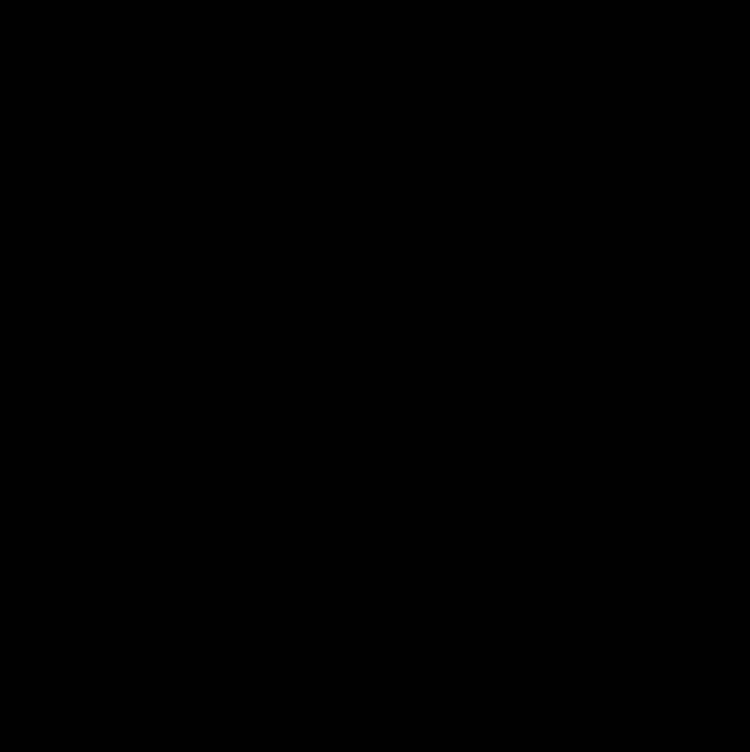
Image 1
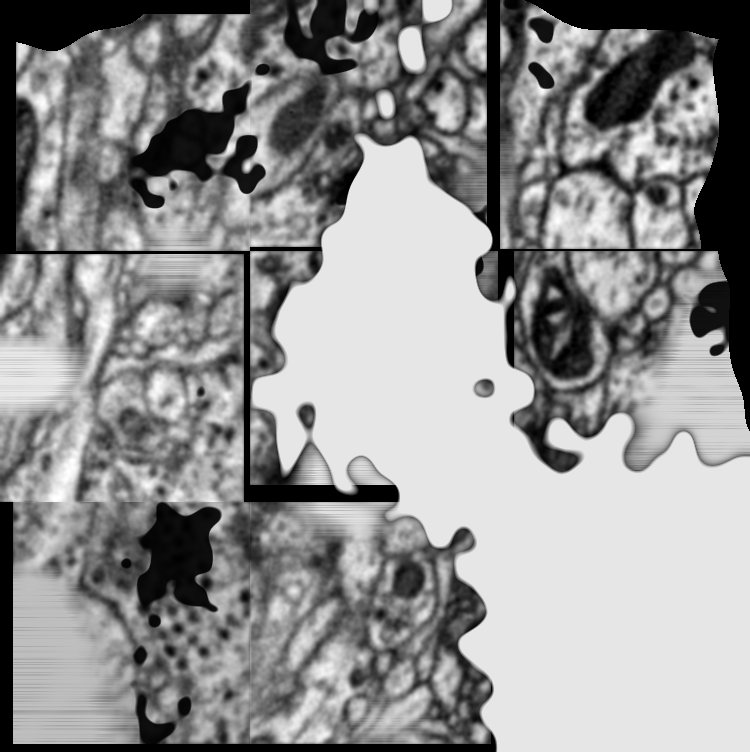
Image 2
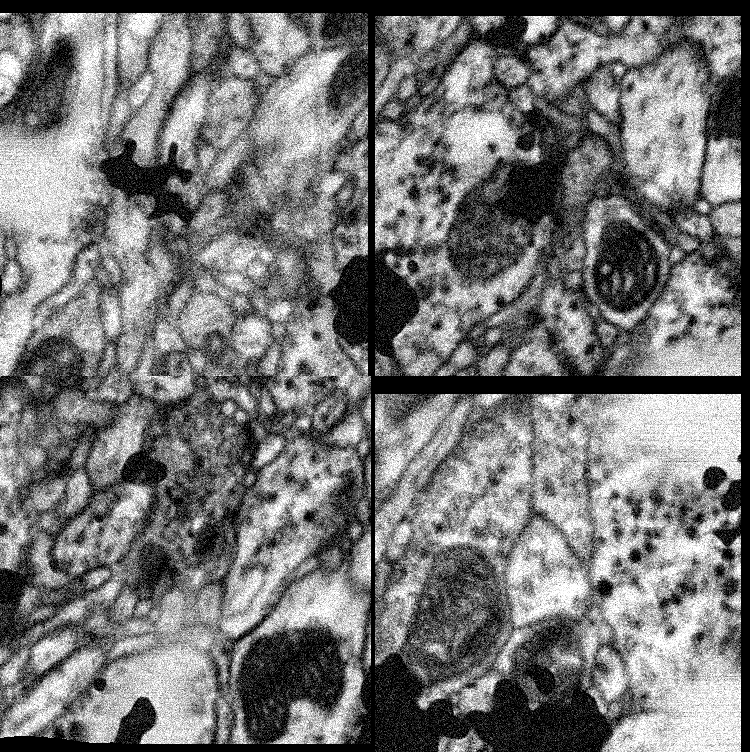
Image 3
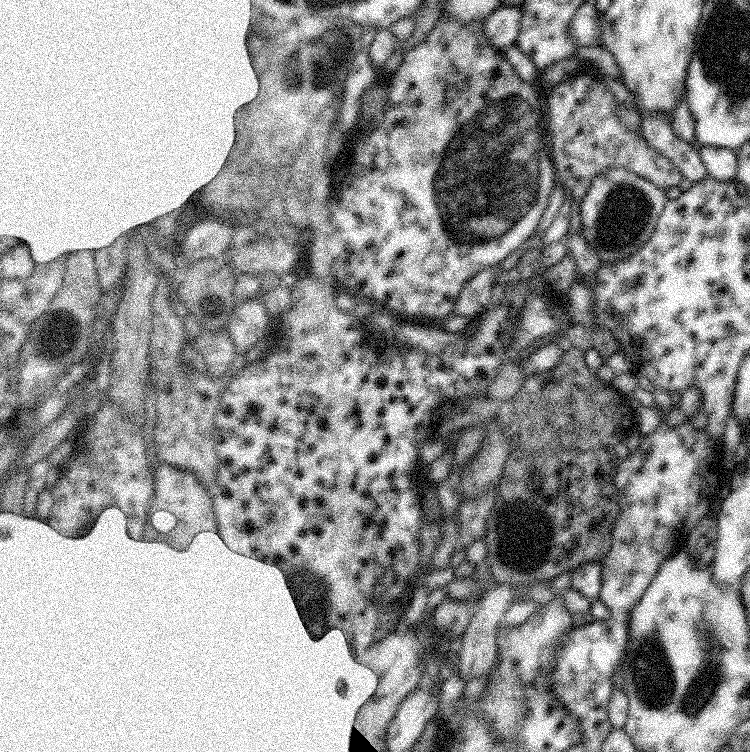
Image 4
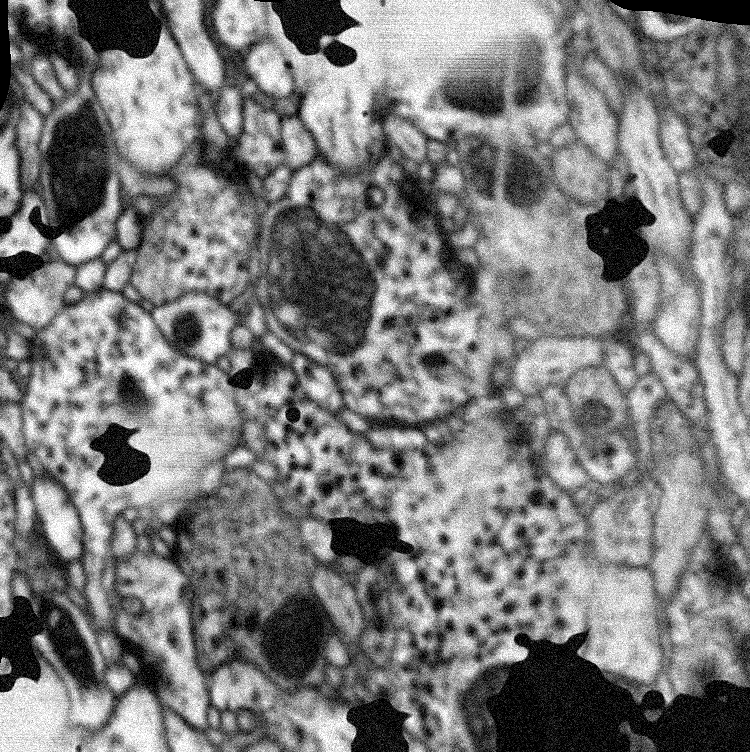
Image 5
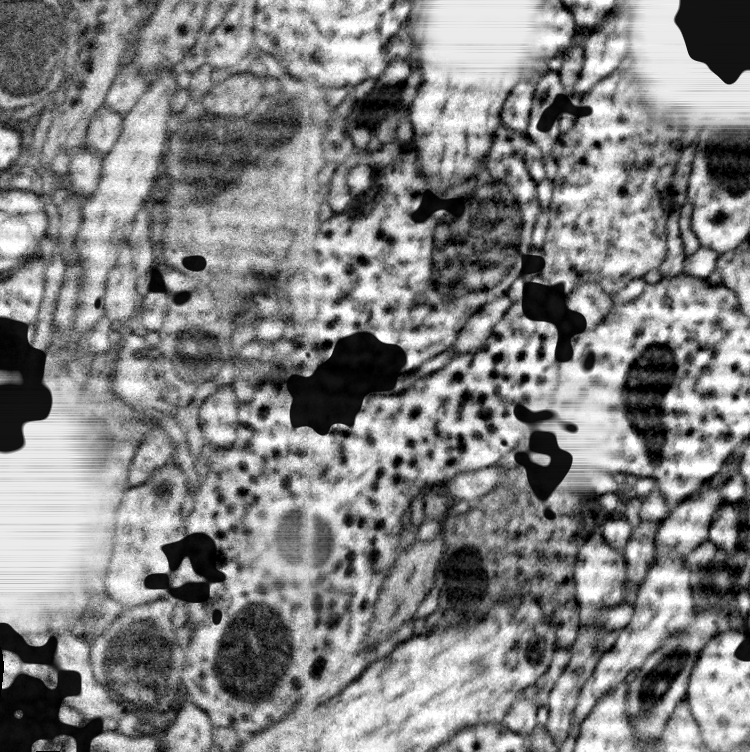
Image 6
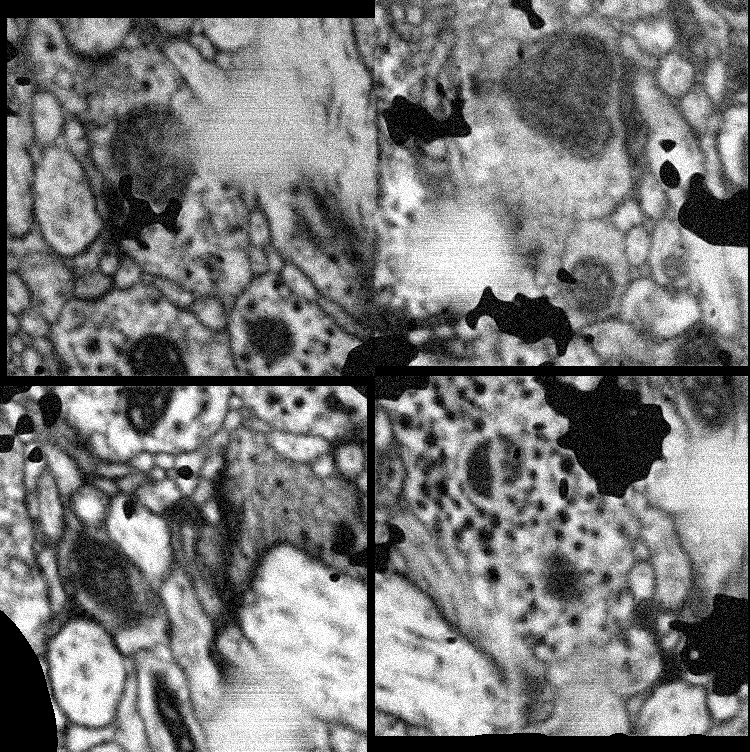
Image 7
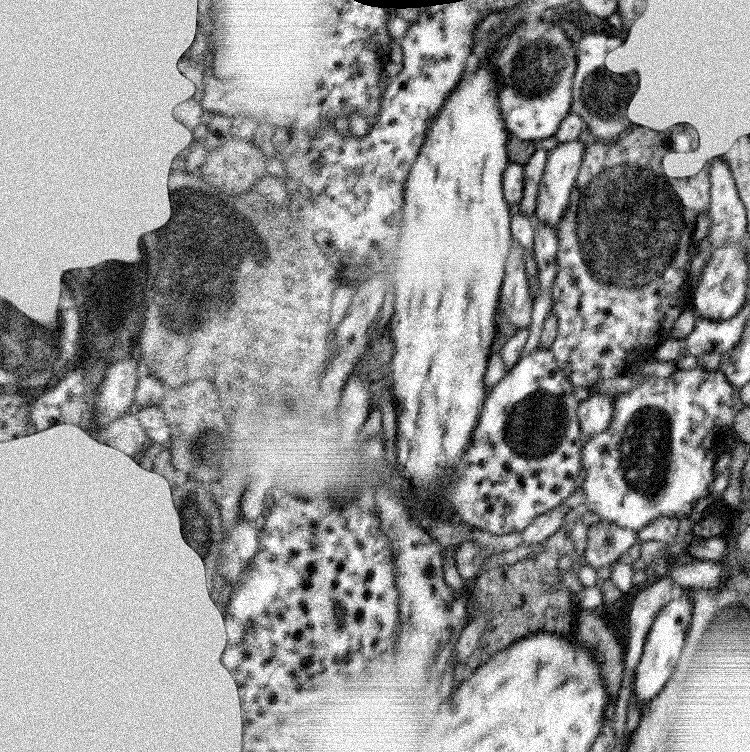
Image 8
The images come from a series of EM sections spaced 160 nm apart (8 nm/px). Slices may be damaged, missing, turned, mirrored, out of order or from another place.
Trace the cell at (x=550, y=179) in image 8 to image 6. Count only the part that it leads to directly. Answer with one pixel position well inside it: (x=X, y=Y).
(x=603, y=52)

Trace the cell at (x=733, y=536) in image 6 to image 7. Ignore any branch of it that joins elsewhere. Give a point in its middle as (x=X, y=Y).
(x=90, y=505)

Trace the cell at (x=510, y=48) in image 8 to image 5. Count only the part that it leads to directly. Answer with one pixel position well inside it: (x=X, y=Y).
(x=266, y=67)

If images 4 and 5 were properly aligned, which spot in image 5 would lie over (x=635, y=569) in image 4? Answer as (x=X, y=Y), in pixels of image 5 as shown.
(x=171, y=676)

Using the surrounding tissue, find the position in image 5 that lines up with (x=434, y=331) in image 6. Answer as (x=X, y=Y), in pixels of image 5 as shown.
(x=355, y=379)

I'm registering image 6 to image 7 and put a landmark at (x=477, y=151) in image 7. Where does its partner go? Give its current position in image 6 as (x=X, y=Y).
(x=302, y=214)

